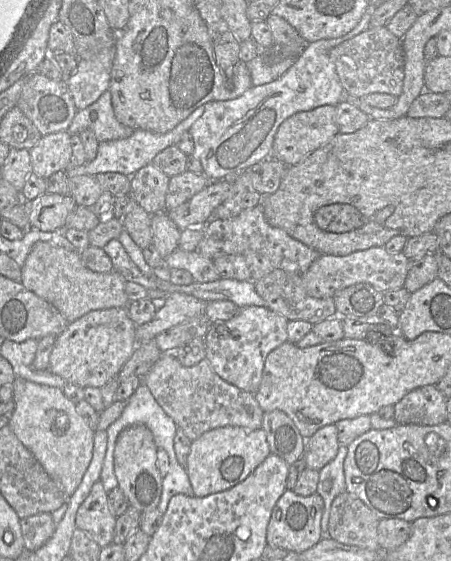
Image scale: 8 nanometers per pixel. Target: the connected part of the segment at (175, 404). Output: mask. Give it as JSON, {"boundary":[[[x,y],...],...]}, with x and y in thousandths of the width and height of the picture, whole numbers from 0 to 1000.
{"boundary":[[[361,629],[333,660],[315,672],[341,711],[390,758],[424,784],[450,772],[497,759],[530,759],[576,765],[585,733],[565,704],[490,676],[459,640],[430,652],[408,654],[384,629]]]}

